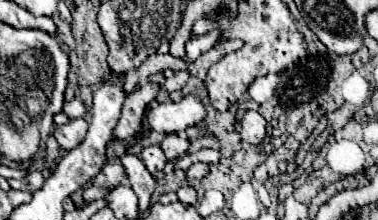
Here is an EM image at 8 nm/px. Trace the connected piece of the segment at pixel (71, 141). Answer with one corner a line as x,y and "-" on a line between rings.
73,118
63,126
55,126
53,136
57,138
63,150
73,150
77,144
81,144
81,140
85,138
85,132
87,132
85,118

